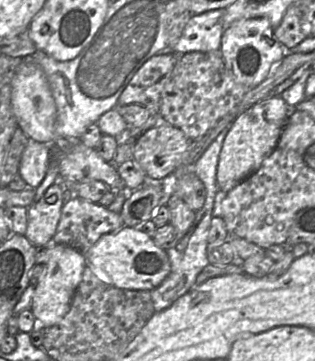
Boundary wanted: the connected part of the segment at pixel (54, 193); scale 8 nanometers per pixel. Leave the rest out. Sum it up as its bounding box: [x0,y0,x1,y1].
[25,182,64,245]

